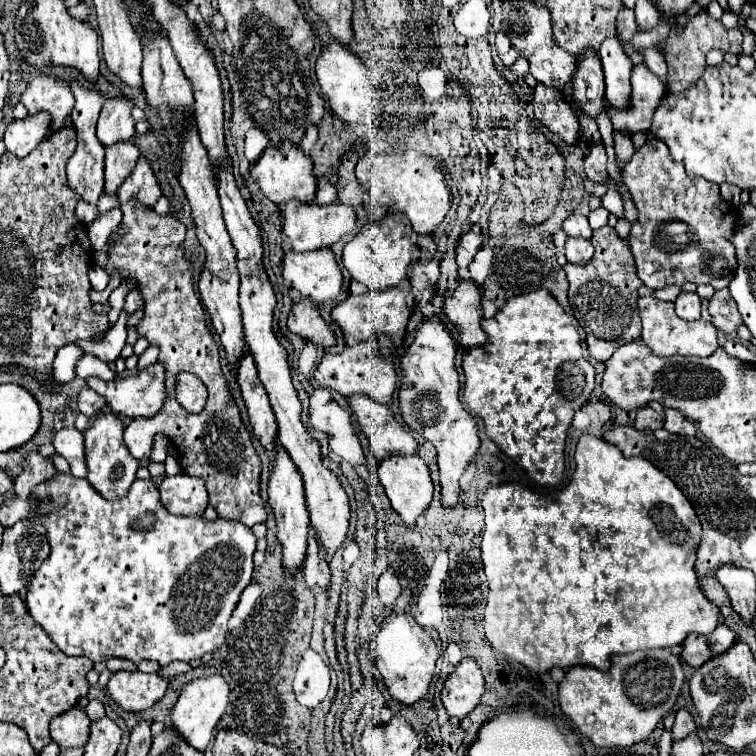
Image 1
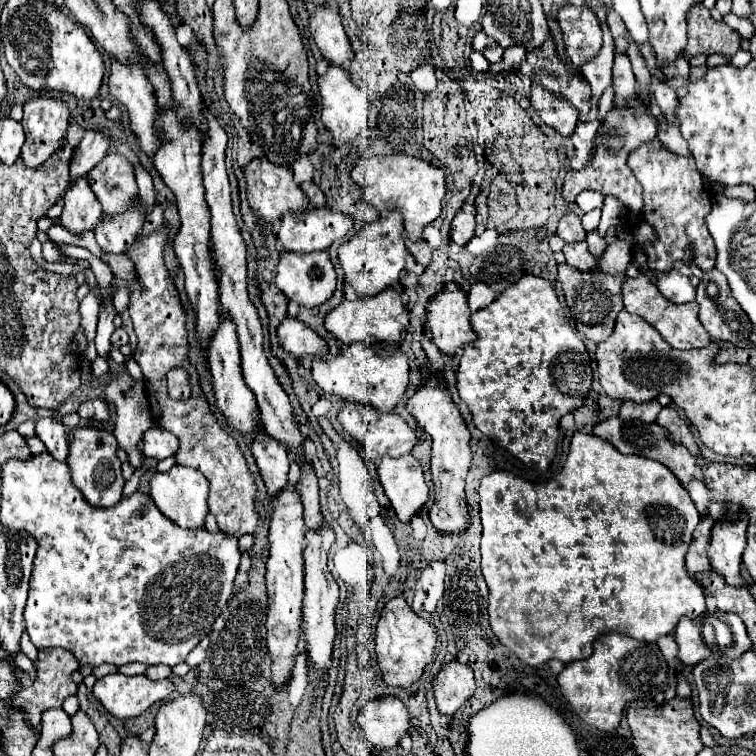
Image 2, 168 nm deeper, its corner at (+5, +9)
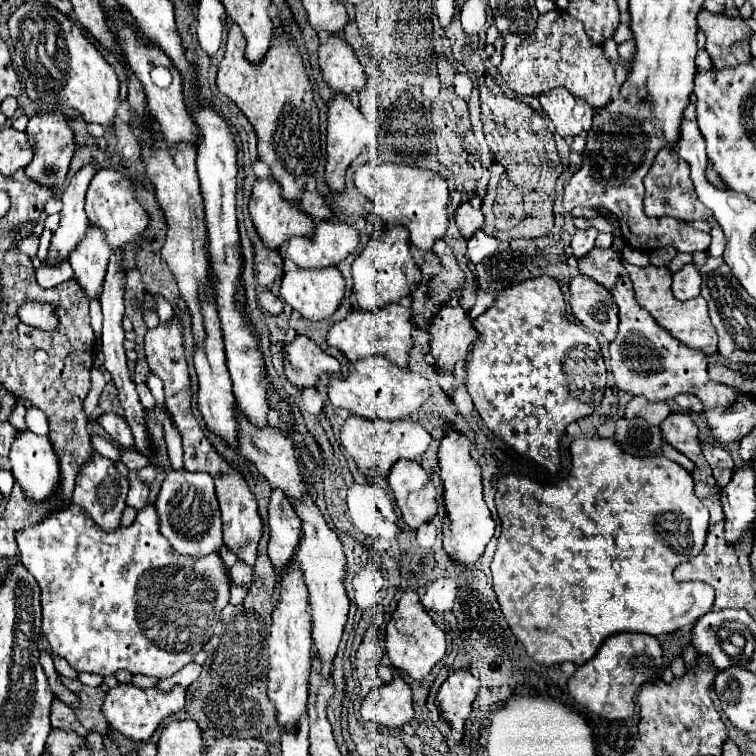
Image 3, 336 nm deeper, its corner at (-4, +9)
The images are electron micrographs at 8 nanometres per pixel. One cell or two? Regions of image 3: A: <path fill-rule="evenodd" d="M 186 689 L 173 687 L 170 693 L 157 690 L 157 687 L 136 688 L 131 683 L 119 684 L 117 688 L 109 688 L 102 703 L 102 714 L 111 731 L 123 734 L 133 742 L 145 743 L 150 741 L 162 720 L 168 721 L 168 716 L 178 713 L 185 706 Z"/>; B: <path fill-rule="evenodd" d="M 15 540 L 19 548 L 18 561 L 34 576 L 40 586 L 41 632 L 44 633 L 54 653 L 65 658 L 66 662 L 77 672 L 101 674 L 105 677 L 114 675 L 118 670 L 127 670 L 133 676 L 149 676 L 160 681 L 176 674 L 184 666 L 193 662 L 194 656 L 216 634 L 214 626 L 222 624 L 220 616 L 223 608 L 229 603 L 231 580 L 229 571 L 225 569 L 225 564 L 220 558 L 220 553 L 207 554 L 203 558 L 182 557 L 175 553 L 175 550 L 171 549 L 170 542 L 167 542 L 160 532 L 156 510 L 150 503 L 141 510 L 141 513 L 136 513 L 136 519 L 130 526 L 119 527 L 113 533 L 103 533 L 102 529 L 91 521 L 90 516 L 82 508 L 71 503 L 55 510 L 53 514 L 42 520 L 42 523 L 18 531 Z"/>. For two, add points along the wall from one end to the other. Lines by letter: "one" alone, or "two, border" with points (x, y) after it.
A: one
B: one

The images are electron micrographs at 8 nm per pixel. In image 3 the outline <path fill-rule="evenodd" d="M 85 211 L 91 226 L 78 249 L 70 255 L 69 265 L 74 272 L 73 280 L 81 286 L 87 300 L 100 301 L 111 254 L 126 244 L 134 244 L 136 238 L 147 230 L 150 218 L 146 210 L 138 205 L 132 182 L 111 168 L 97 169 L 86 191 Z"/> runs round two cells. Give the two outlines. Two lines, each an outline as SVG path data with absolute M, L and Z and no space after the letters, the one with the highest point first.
M111 168L97 169L86 191L85 211L92 227L105 234L113 251L121 250L126 244L134 244L136 238L147 230L150 222L146 210L138 205L137 192L132 182Z
M89 226L85 239L70 255L69 265L74 272L73 280L81 286L87 300L99 300L111 260L111 250L105 234Z

